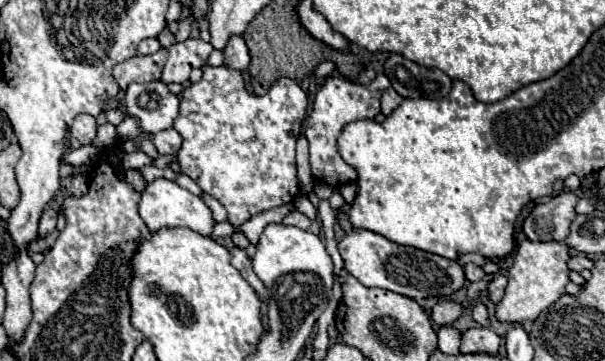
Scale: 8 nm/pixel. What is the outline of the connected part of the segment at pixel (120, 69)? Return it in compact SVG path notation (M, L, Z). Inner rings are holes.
M161 47L153 55L135 55L123 63L119 63L113 69L115 81L121 85L121 89L127 89L129 83L147 83L147 81L159 81L163 65L167 63L169 49Z

